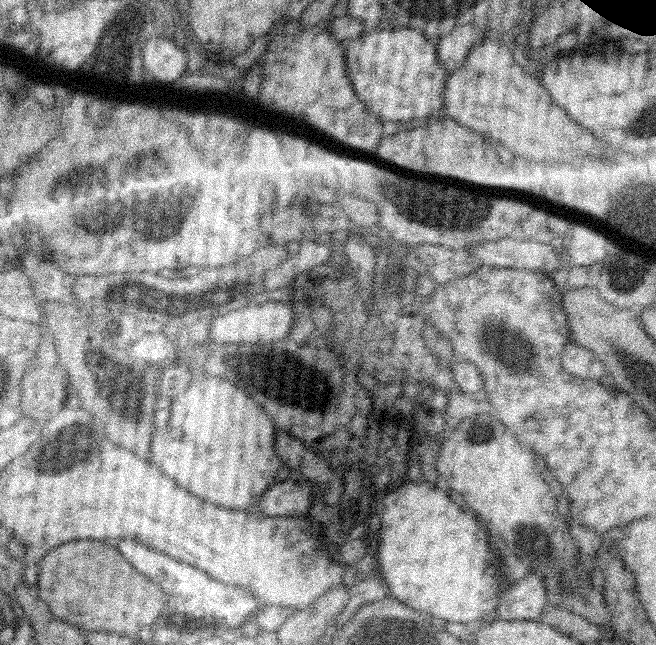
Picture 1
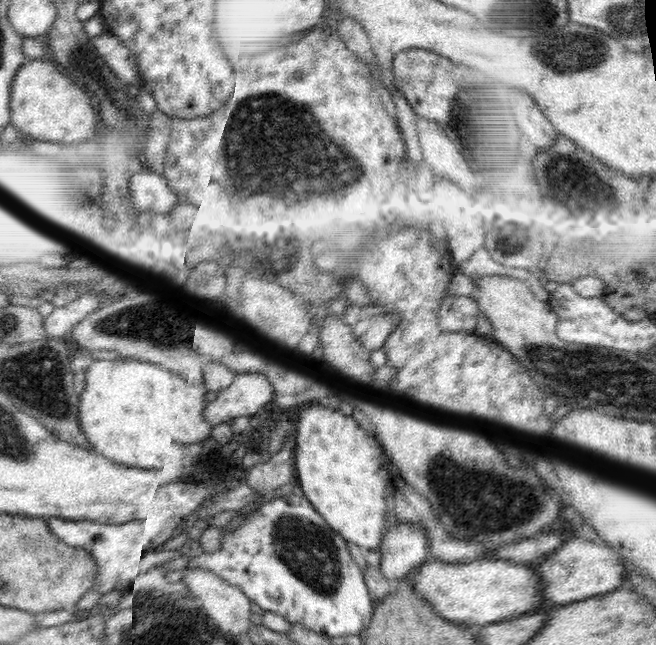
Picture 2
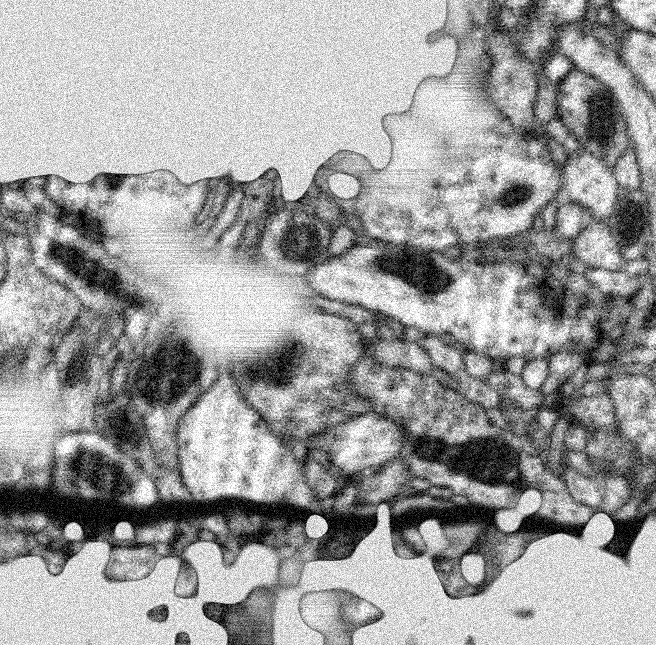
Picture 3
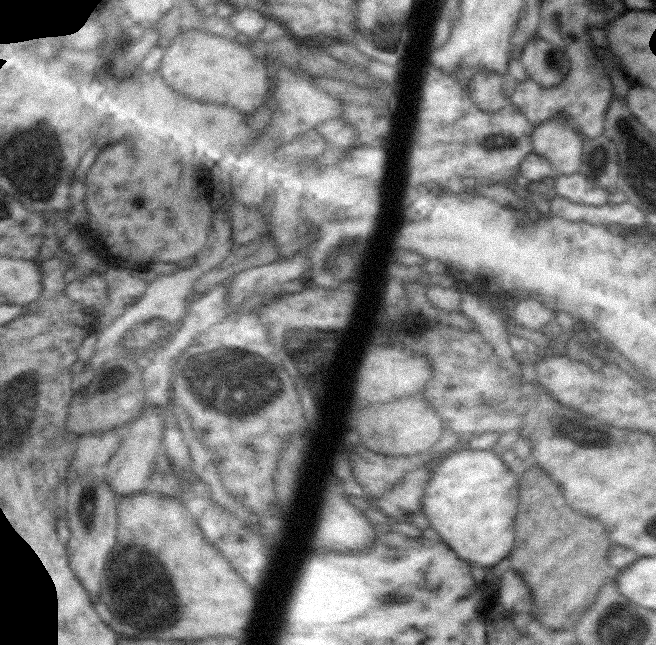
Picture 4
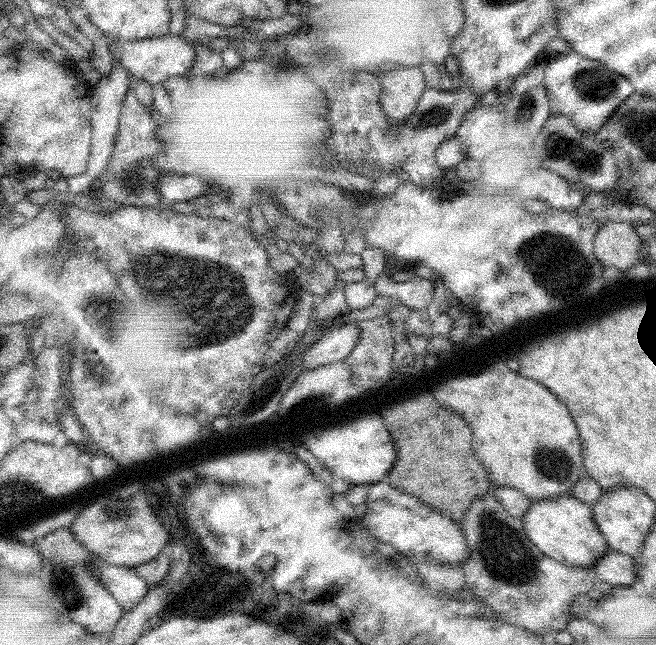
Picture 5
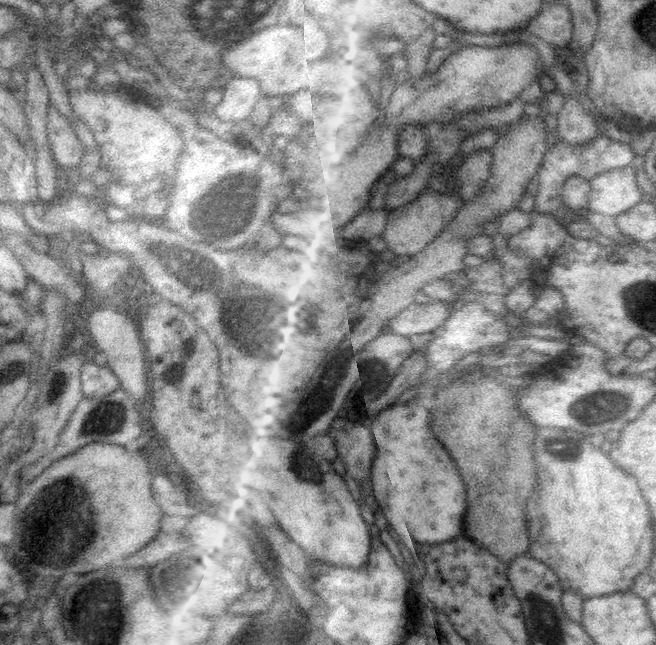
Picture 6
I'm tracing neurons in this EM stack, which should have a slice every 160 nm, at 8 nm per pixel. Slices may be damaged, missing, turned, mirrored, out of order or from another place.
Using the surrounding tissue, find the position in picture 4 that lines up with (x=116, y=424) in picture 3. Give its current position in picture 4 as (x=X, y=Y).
(x=173, y=415)

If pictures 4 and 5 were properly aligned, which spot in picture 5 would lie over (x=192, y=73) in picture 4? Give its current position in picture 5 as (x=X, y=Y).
(x=101, y=9)

